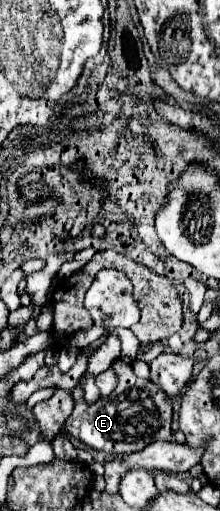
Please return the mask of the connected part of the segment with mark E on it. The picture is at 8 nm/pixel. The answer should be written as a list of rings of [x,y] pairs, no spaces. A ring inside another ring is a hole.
[[[115,361],[113,371],[119,377],[117,387],[111,395],[97,399],[95,403],[87,403],[83,397],[83,389],[77,385],[71,395],[75,401],[75,409],[71,417],[65,421],[63,431],[71,437],[87,445],[89,449],[105,451],[109,455],[129,455],[141,451],[145,445],[153,441],[171,441],[171,403],[165,397],[163,389],[157,389],[147,379],[139,379],[131,365],[125,361]]]

